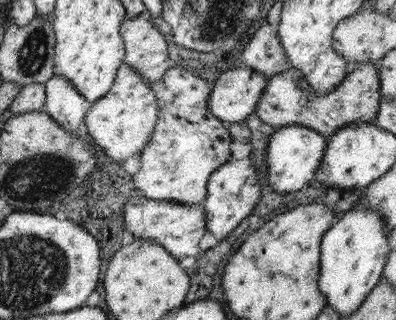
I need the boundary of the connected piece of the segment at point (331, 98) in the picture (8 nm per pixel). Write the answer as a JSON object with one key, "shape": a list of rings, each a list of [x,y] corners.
{"shape":[[[372,62],[352,66],[342,82],[334,87],[332,92],[324,93],[322,96],[316,96],[316,93],[310,90],[310,86],[298,70],[289,68],[267,80],[254,113],[274,131],[298,124],[324,138],[332,136],[336,130],[348,124],[368,124],[375,118],[380,100],[380,80],[376,66],[377,64]]]}

